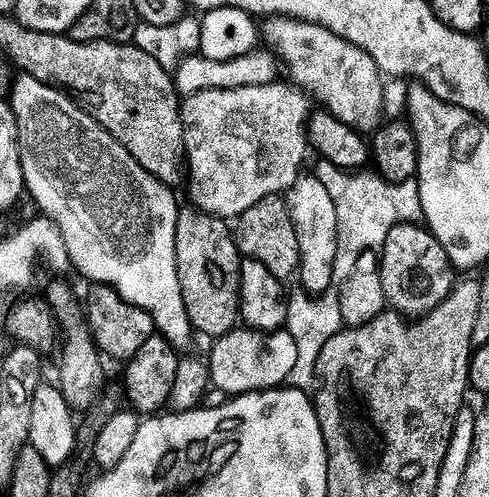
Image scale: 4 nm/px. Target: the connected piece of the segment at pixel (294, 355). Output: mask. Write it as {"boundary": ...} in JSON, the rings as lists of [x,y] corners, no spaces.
{"boundary":[[[239,326],[220,335],[215,349],[209,355],[209,367],[216,381],[224,380],[235,390],[251,390],[256,386],[275,386],[300,367],[297,342],[287,330],[262,332],[248,326]]]}

